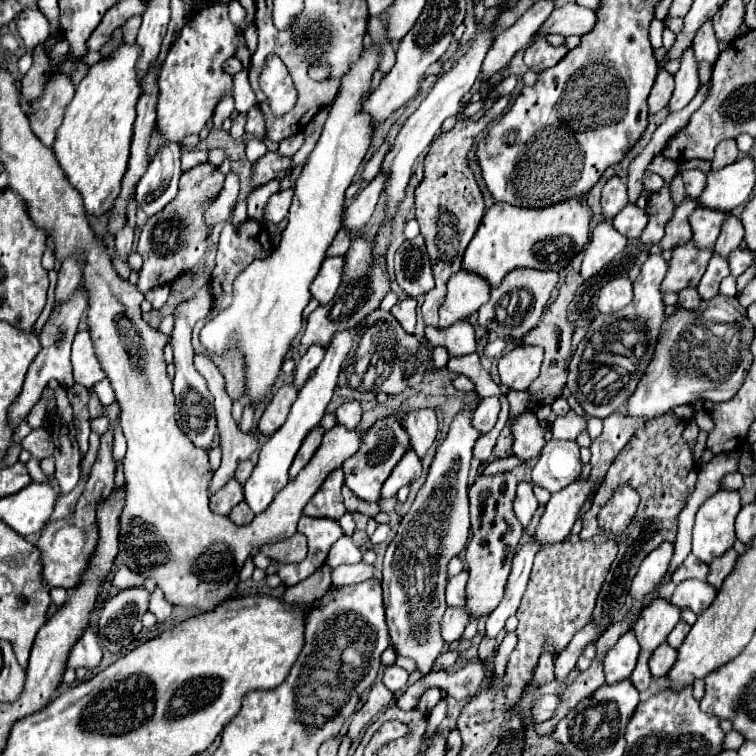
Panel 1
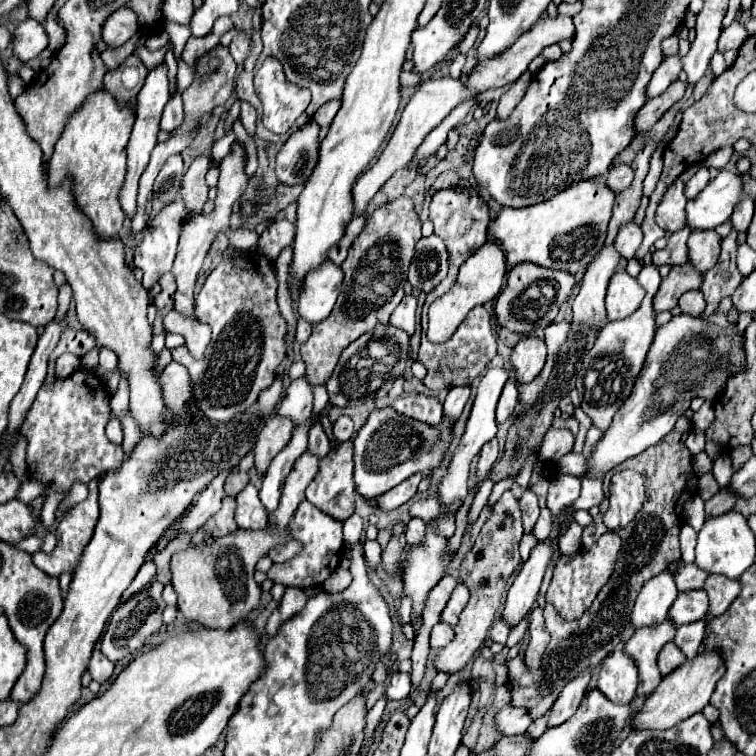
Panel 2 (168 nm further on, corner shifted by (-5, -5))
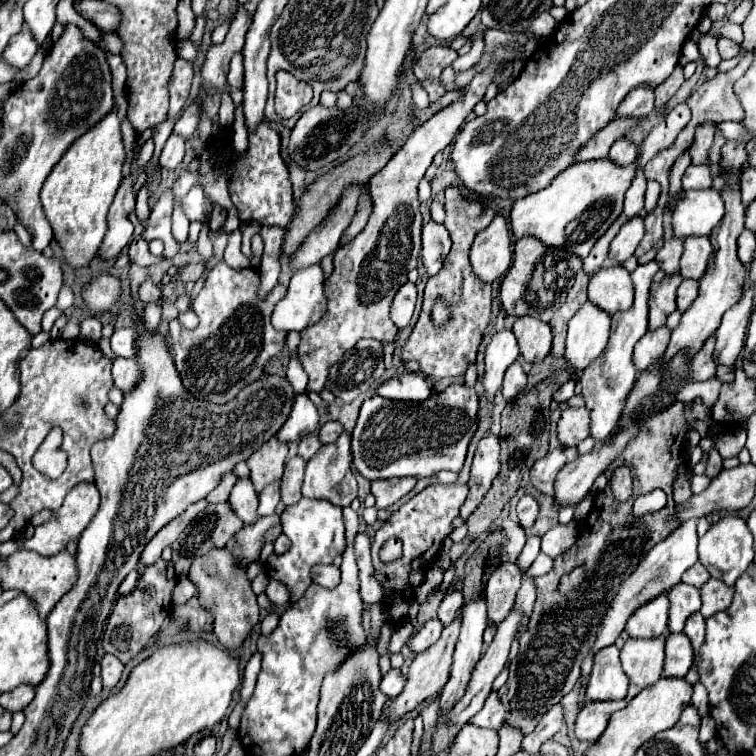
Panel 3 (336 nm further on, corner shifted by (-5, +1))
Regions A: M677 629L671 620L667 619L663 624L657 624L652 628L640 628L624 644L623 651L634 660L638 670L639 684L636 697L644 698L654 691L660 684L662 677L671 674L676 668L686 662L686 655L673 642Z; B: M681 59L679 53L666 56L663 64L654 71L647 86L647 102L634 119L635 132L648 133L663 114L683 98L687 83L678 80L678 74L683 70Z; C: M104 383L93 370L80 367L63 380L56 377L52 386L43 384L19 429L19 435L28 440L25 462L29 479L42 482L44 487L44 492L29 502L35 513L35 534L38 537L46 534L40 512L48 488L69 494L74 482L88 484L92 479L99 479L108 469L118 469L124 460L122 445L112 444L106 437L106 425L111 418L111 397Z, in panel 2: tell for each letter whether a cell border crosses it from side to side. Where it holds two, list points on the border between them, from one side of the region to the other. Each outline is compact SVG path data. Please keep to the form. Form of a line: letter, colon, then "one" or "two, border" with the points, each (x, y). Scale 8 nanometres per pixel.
A: two, border (672, 641), (668, 641), (657, 654), (656, 664), (662, 676)
B: two, border (677, 80), (672, 81), (656, 97), (647, 100)
C: one

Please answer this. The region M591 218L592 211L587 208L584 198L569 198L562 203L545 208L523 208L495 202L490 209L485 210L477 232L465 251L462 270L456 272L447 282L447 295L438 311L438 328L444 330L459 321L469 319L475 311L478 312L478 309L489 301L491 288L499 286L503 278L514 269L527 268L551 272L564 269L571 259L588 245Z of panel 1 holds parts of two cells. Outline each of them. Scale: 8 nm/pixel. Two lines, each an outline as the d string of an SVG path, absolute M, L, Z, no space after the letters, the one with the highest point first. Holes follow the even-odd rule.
M569 198L562 203L545 208L523 208L495 202L490 209L485 210L477 232L465 251L462 270L481 277L491 288L499 286L503 278L514 269L527 268L559 272L588 245L591 218L592 211L587 208L584 198Z
M463 270L456 272L448 281L447 295L438 311L438 328L441 330L469 319L475 311L478 312L478 309L489 301L491 292L487 281Z

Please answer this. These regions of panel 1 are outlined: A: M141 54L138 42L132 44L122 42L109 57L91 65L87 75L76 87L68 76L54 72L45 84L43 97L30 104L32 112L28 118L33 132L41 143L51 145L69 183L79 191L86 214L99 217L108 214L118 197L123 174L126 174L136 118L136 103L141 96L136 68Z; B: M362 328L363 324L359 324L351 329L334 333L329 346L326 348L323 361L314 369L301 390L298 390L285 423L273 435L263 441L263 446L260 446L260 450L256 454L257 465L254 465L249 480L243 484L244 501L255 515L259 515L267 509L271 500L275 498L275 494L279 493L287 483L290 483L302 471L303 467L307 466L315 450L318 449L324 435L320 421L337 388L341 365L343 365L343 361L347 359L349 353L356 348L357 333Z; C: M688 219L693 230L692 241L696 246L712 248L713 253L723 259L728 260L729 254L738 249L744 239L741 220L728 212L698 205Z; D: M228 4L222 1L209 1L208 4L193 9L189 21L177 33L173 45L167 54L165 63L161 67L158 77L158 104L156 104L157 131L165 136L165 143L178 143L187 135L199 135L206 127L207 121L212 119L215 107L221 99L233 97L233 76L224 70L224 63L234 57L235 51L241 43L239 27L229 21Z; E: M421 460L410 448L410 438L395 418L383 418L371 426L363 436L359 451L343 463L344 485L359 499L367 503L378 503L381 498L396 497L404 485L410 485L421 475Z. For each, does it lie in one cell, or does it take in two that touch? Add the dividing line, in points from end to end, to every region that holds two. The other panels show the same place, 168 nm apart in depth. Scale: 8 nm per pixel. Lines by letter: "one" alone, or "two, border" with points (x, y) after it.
A: two, border (76, 87), (72, 98), (64, 109), (62, 121), (58, 126), (51, 145)
B: two, border (319, 424), (302, 439), (294, 454), (288, 469), (288, 478), (290, 480)
C: two, border (729, 213), (722, 223), (712, 248)
D: one
E: two, border (410, 448), (402, 455), (382, 483), (380, 489), (382, 497)

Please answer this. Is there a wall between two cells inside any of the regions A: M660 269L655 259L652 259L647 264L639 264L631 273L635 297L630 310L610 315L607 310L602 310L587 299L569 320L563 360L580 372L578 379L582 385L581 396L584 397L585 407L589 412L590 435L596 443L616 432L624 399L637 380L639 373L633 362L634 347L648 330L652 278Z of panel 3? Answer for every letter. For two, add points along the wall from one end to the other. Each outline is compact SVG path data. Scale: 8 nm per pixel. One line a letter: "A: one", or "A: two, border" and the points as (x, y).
A: two, border (611, 315), (609, 336), (605, 348), (579, 371)

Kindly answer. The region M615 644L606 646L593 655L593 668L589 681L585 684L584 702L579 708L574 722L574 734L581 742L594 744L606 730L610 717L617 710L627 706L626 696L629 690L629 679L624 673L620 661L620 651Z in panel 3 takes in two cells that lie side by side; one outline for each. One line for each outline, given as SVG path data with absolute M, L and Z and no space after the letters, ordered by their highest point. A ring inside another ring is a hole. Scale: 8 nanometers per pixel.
M615 644L606 646L593 655L593 668L585 684L584 700L625 700L629 690L629 679L620 661L620 651Z
M584 700L574 722L574 734L581 742L594 744L606 730L610 717L627 706L627 701Z

